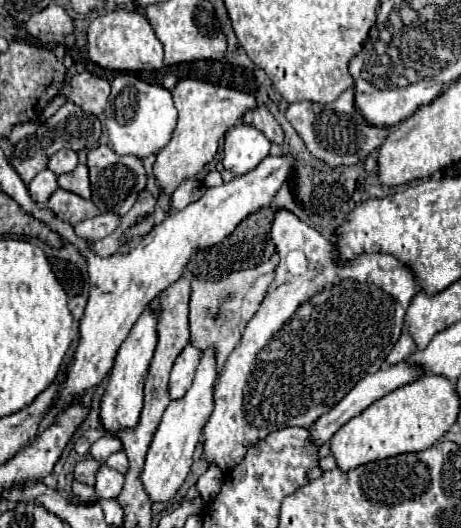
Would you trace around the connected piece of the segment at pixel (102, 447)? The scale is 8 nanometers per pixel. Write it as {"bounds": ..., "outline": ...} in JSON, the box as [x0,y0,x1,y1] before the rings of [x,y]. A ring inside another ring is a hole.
{"bounds":[90,437,124,461],"outline":[[[102,437],[102,439],[98,439],[98,441],[90,447],[90,453],[92,453],[94,459],[106,461],[112,453],[122,451],[122,449],[124,449],[124,447],[122,447],[122,441],[120,441],[120,439],[116,439],[116,437]]]}

